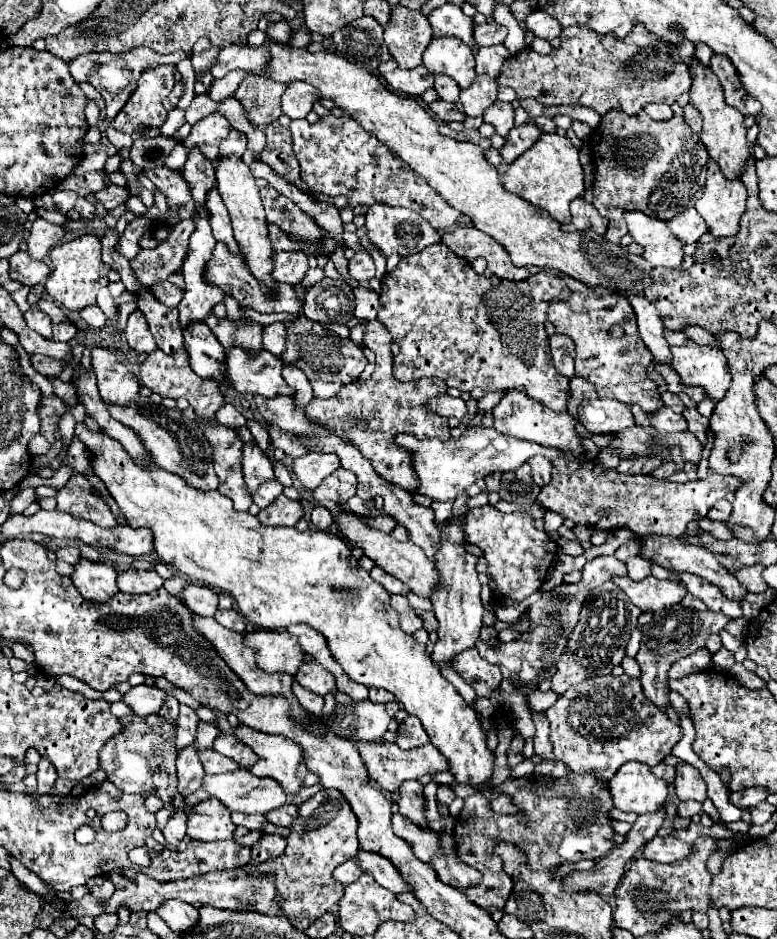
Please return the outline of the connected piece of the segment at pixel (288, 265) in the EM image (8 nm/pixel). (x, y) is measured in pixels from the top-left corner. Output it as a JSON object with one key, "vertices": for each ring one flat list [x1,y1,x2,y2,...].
{"vertices":[[287,250,287,252,273,252,273,280,299,284,309,270,307,258,301,252]]}

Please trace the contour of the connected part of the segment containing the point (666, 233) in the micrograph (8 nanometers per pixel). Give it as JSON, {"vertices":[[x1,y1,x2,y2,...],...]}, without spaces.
{"vertices":[[625,212,629,234,637,244,643,246,643,258,651,266,679,268,683,262,683,246,673,236,663,220,649,218,641,212]]}

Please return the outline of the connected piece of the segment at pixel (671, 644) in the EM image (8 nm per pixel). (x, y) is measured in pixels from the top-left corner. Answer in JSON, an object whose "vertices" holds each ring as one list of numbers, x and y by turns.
{"vertices":[[673,604,667,606,661,612,655,612,653,620,643,626,643,638,641,638,641,648,635,656,635,660,641,666,641,686,643,694,661,708,661,712,667,712,669,706,669,690,667,690,667,670,673,666,683,656,689,656,693,650,703,648,705,640,711,634,717,634,719,630,725,628,725,624,731,618,725,618,725,614,717,614,711,610,699,612,699,610,689,610,683,608,683,604]]}

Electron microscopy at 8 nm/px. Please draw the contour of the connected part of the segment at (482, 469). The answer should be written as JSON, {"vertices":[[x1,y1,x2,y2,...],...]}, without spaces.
{"vertices":[[475,424,475,426,467,428,467,432,461,438,451,438,449,442,439,442,435,438,419,440,413,434,397,434,395,442,407,450,413,450,413,454,415,454,413,466,415,466,415,472,419,476,417,492,425,494,437,502,455,500,459,490,469,488,479,478,485,478,493,472,517,470,529,458,533,458,533,454,541,454,547,460,553,460,559,456,563,456,567,460,573,458,573,454,565,454,565,450,553,450,553,448,547,448,541,444,533,444,529,440,509,438,509,436,499,434,495,428,487,428,483,424]]}

